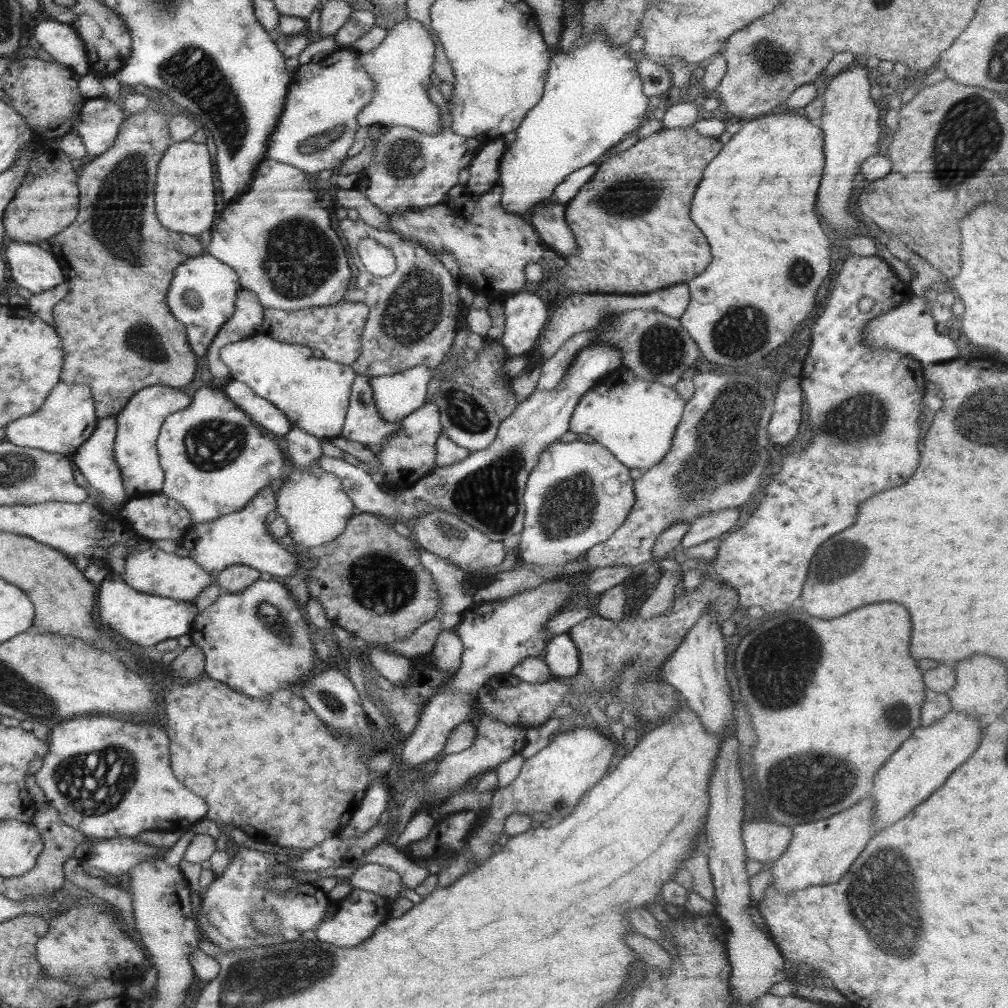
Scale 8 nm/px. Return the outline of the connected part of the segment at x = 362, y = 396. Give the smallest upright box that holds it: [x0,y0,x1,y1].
[340,374,401,447]

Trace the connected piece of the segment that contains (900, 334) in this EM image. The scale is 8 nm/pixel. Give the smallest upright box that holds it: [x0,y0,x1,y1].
[863,295,959,367]

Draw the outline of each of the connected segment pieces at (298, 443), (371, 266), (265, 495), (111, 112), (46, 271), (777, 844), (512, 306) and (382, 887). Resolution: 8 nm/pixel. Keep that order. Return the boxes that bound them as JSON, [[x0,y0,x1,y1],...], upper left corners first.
[[285,426,323,468],[357,238,396,277],[181,486,298,578],[75,98,126,156],[5,240,65,294],[742,822,793,864],[500,293,548,356],[348,863,425,903]]

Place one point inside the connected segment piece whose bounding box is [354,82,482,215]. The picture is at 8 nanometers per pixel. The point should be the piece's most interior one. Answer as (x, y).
(410, 170)

